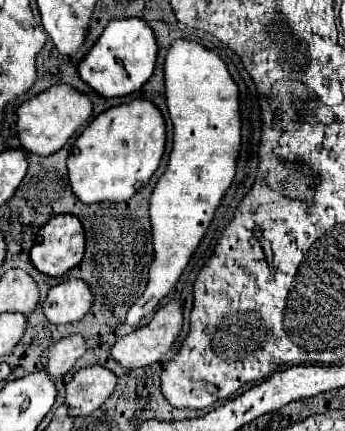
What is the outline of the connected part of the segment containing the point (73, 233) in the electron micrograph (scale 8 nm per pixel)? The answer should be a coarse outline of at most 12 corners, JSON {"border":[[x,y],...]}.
{"border":[[54,217],[38,231],[30,259],[60,277],[82,261],[78,217]]}

